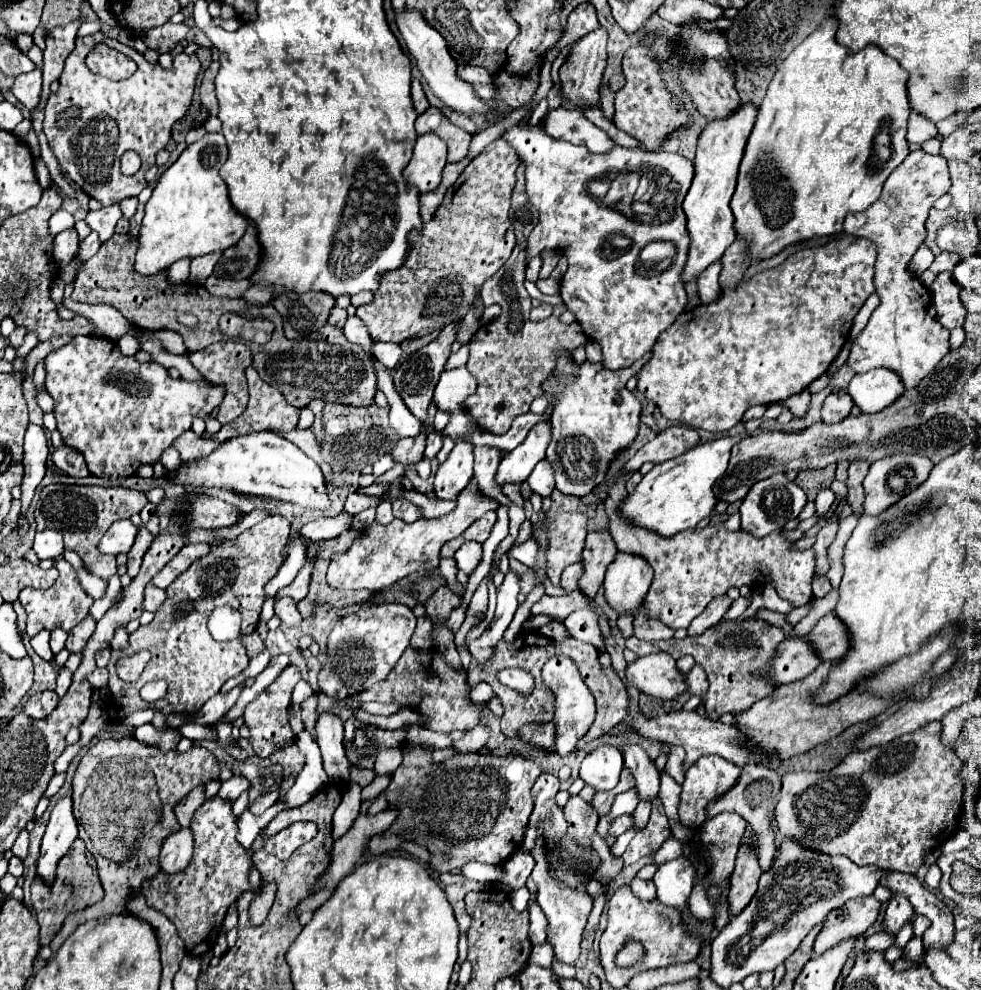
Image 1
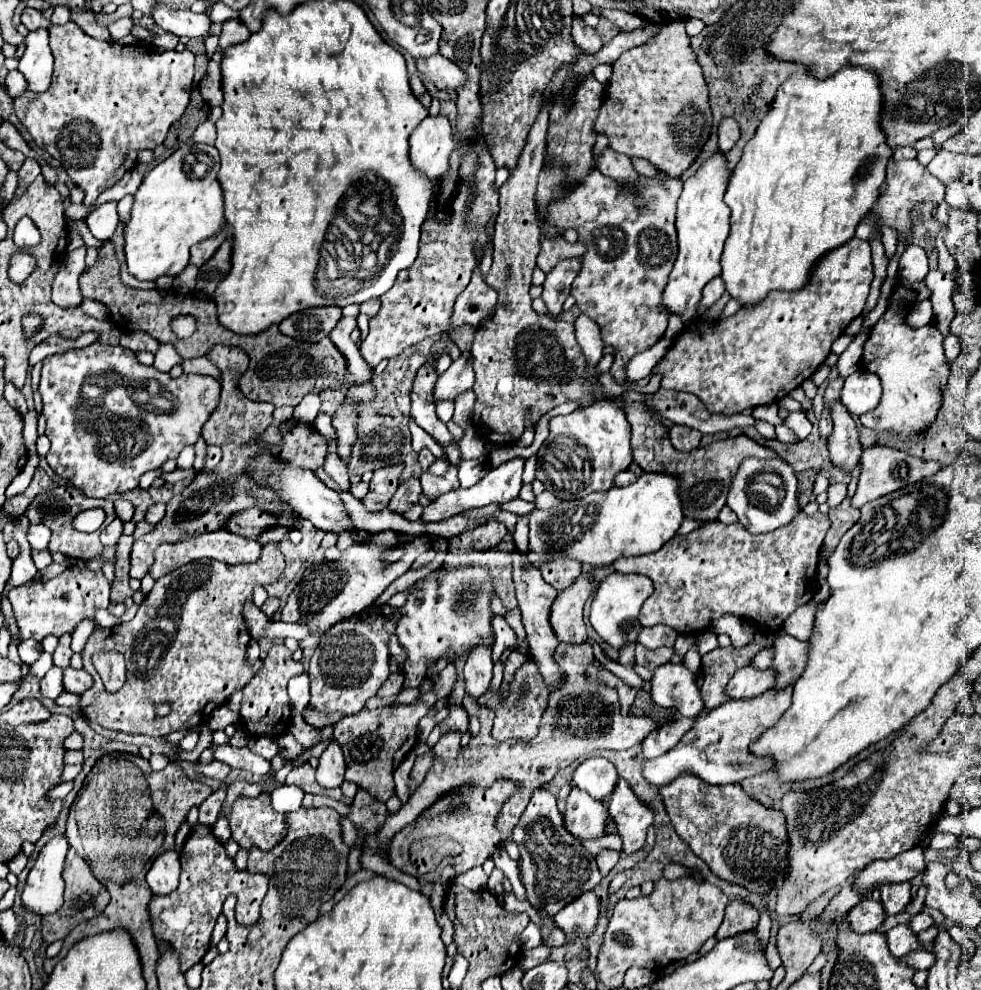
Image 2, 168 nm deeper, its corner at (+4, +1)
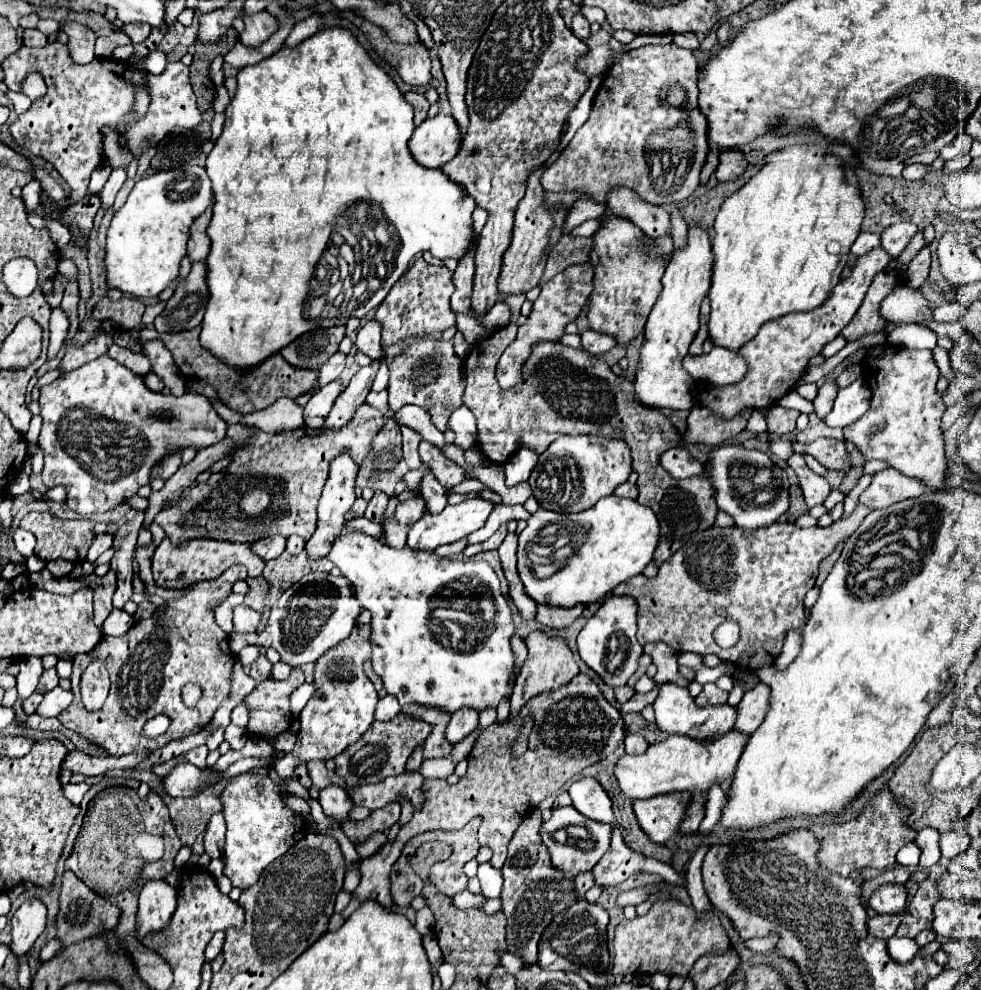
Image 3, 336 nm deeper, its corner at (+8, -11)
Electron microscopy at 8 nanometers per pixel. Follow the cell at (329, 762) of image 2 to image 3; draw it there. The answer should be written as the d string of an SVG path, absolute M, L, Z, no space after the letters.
M328 784L324 790L320 790L318 802L326 816L344 822L348 818L348 810L352 808L352 800L348 798L346 790L342 790L338 784Z

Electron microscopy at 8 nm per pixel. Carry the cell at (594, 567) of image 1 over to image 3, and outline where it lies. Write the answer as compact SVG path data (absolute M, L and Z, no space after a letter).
M534 630L526 636L526 646L528 646L528 660L524 662L524 666L518 674L516 684L514 684L514 692L510 696L510 712L512 714L518 714L520 706L528 698L532 698L532 696L536 696L544 690L560 688L564 682L570 682L578 672L578 664L574 660L574 654L572 654L568 642L562 636L558 636L558 634L550 636L548 632Z

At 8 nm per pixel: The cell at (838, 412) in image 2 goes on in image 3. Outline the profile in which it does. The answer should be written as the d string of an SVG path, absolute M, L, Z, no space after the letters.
M828 380L820 390L818 390L818 396L814 398L814 410L818 414L818 418L826 418L826 414L832 412L832 404L834 404L834 398L836 398L836 384L834 380Z

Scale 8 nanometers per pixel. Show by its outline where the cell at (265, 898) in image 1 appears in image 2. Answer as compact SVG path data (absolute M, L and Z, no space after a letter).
M196 826L182 852L182 876L180 886L170 896L154 896L150 902L150 916L154 936L158 940L170 942L174 950L180 954L180 970L186 974L194 964L198 964L208 952L210 934L214 930L216 918L222 912L224 900L234 894L238 898L236 904L236 920L240 926L254 926L260 918L260 902L268 890L268 876L238 872L234 862L226 856L224 846L212 836L210 828Z

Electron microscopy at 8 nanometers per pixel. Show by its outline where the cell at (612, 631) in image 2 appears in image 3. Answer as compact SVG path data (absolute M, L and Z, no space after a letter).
M610 596L600 604L598 612L586 620L586 626L578 634L580 658L610 686L626 684L636 672L636 662L642 654L642 646L636 640L636 612L638 602L630 596Z

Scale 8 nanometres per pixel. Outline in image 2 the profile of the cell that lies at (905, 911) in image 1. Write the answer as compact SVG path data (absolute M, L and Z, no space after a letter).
M910 882L880 886L880 898L886 914L898 914L910 904Z

